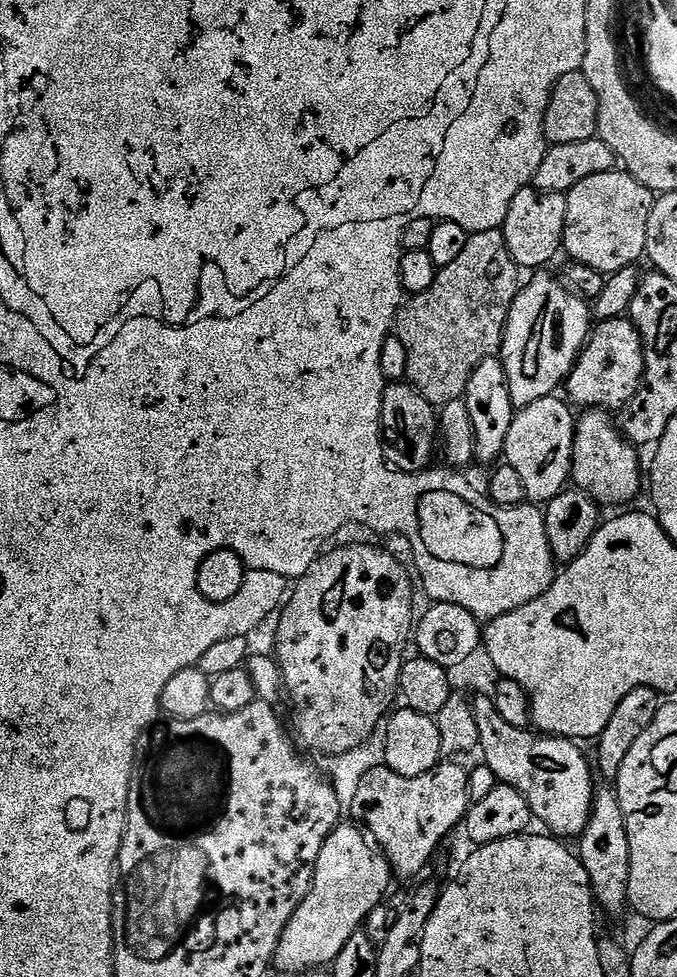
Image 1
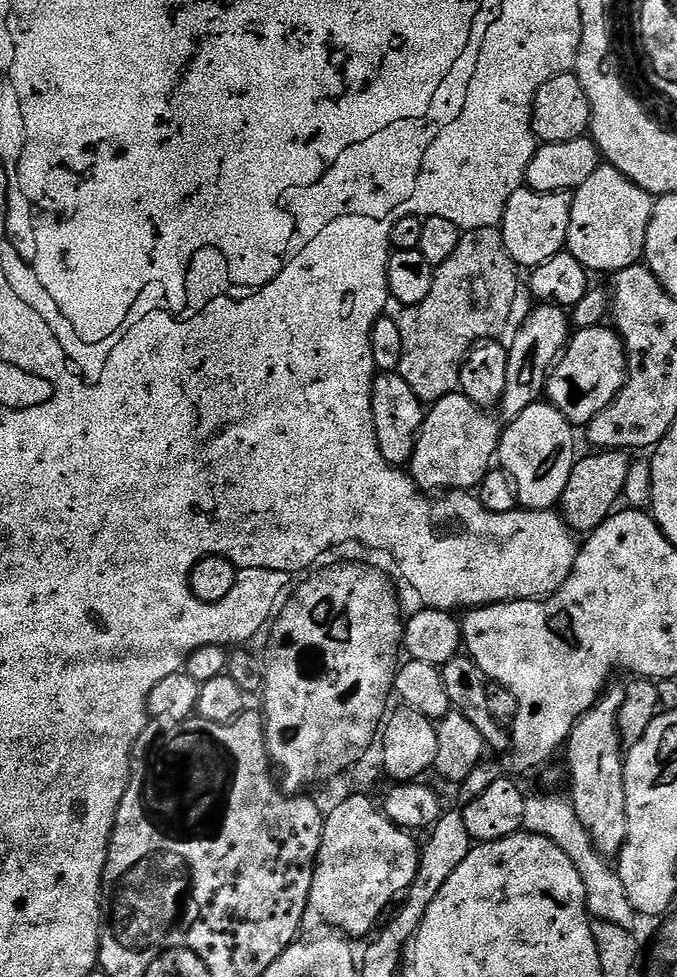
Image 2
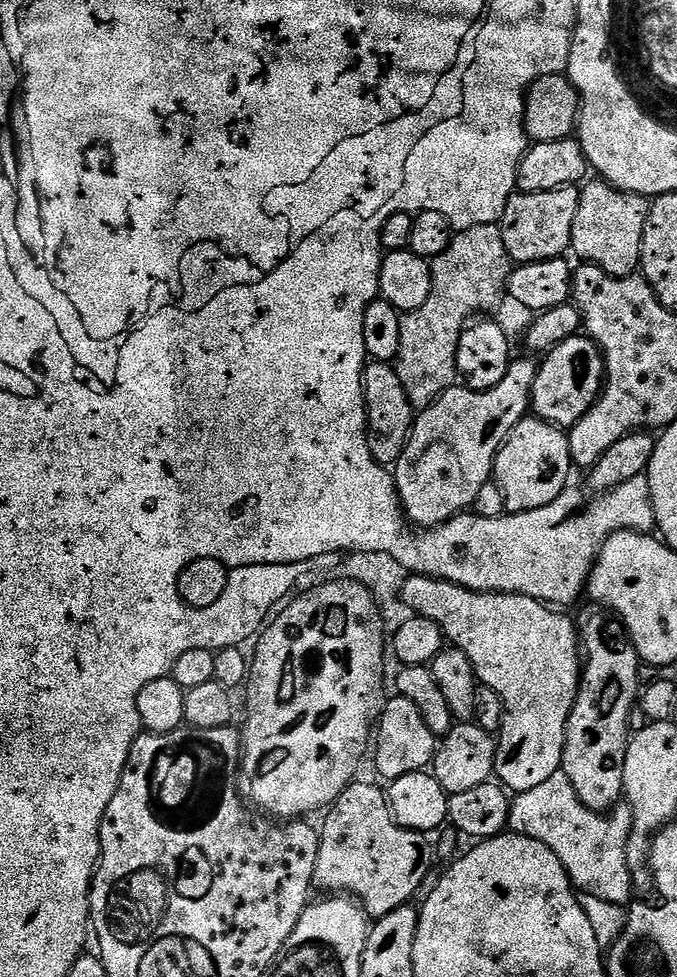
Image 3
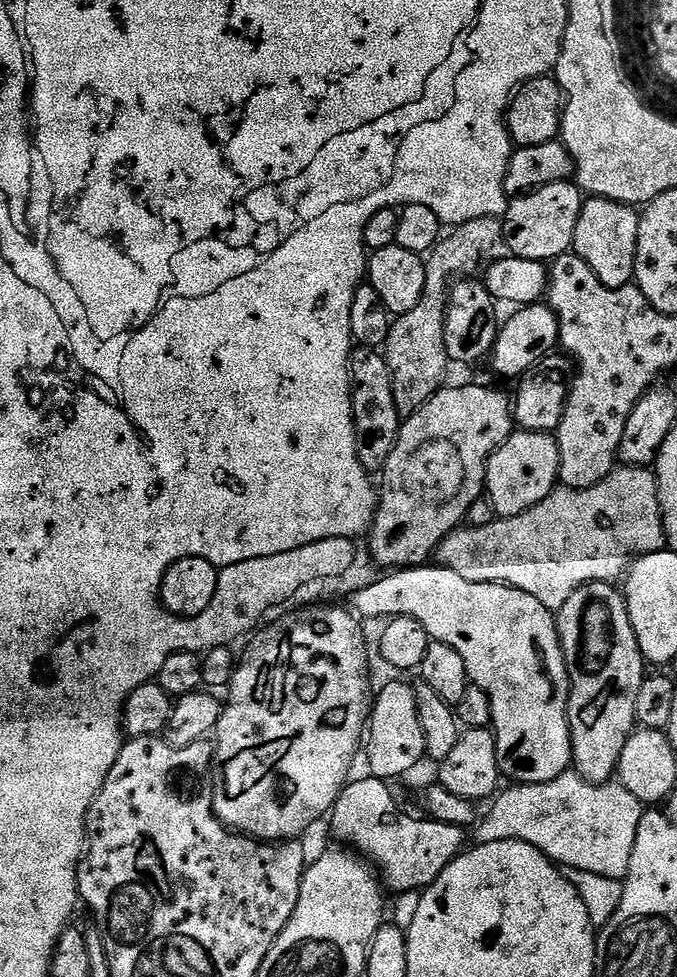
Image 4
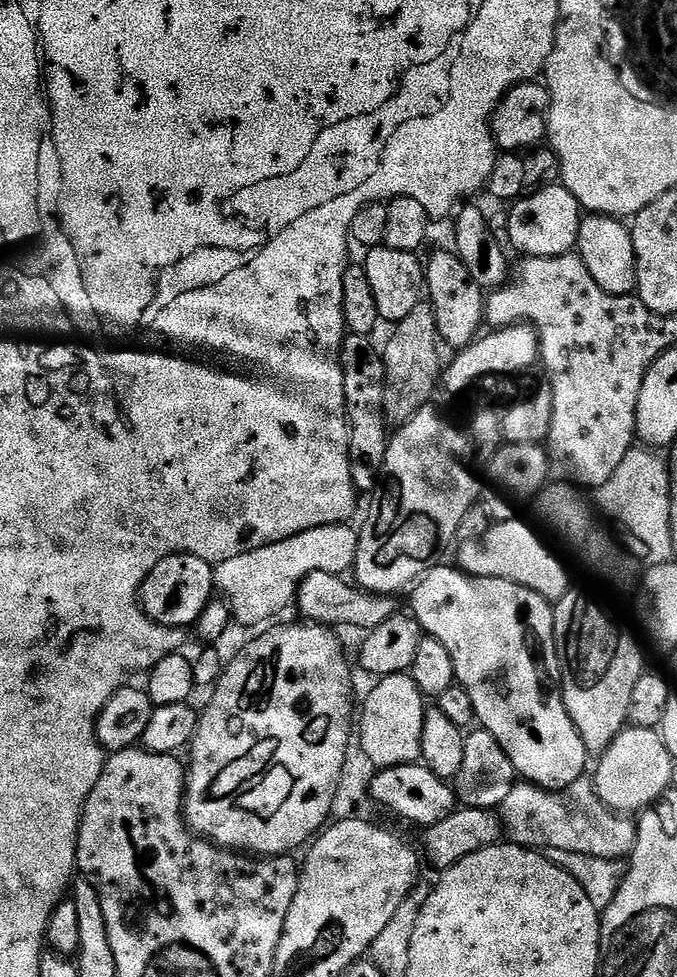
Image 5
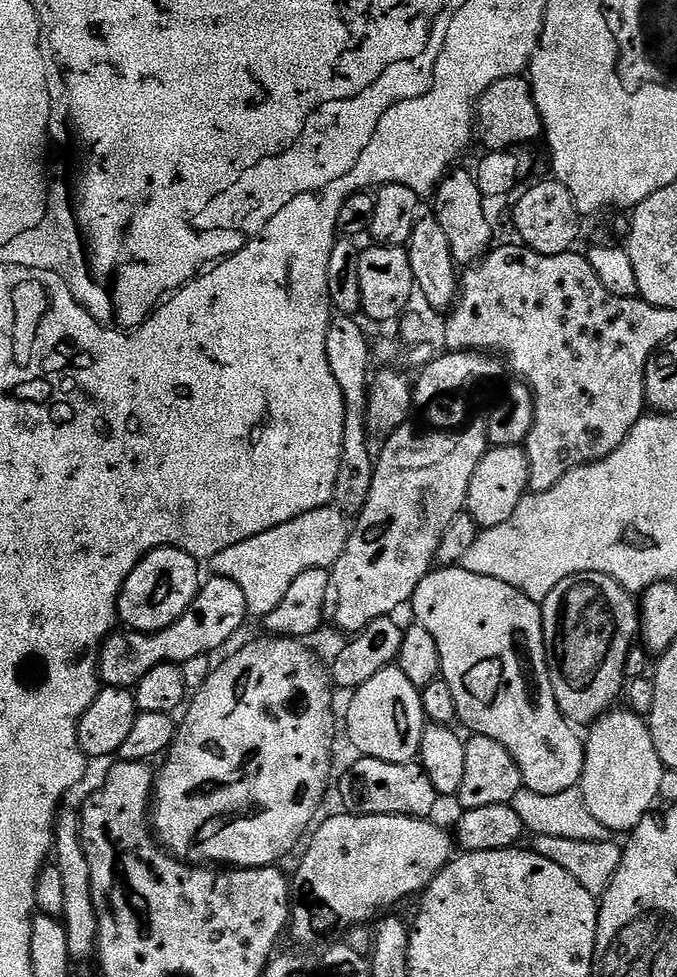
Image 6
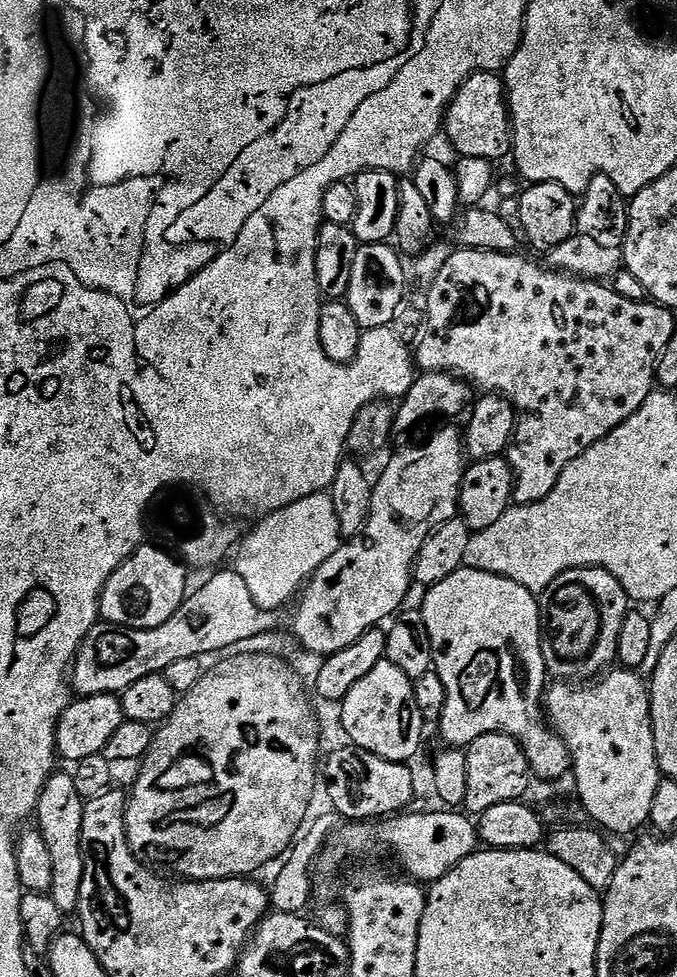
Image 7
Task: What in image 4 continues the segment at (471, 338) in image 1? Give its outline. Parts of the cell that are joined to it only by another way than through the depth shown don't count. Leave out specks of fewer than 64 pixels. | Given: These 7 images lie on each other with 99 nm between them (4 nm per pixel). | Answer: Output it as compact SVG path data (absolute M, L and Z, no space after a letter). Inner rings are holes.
M494 216L478 218L474 222L466 222L453 227L449 232L452 233L449 236L447 233L440 243L427 253L426 290L422 290L422 299L418 302L418 306L414 306L414 310L410 310L406 314L395 317L388 335L386 359L394 386L394 406L398 406L400 415L404 418L412 416L422 406L426 406L426 402L430 402L430 398L434 398L434 394L445 387L447 380L444 379L448 376L448 368L450 369L448 351L446 350L446 314L448 313L448 289L450 285L457 278L475 277L481 271L482 266L493 260L506 260L510 256L503 219Z

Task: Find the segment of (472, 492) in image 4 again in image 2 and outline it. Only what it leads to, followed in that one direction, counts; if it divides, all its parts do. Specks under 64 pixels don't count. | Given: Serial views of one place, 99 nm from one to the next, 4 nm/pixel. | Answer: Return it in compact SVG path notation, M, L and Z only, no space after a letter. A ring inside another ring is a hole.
M540 304L524 320L508 348L506 394L502 401L505 417L522 414L526 406L537 403L545 391L549 375L570 339L570 316L555 304ZM459 390L449 394L442 403L433 404L427 409L424 424L420 427L420 437L416 440L414 454L410 461L412 481L416 483L421 493L432 494L435 488L441 494L479 489L482 478L486 478L489 468L493 467L500 451L502 424L499 424L492 415L491 411L470 402L470 398L466 398Z

